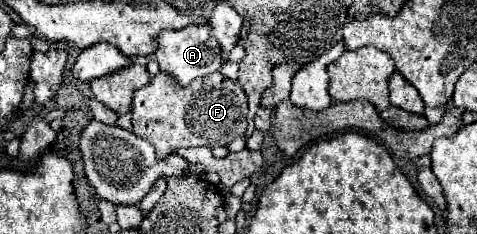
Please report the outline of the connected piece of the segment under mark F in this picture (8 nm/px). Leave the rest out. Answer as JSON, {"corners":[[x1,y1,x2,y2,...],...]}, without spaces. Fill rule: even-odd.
{"corners":[[220,71,192,81,188,87,176,85,172,77,158,73,152,81,134,91,132,101,132,123,134,133,148,139,156,147,156,155,164,159,182,147,216,147,228,145,246,131,248,101,240,85,230,81]]}

